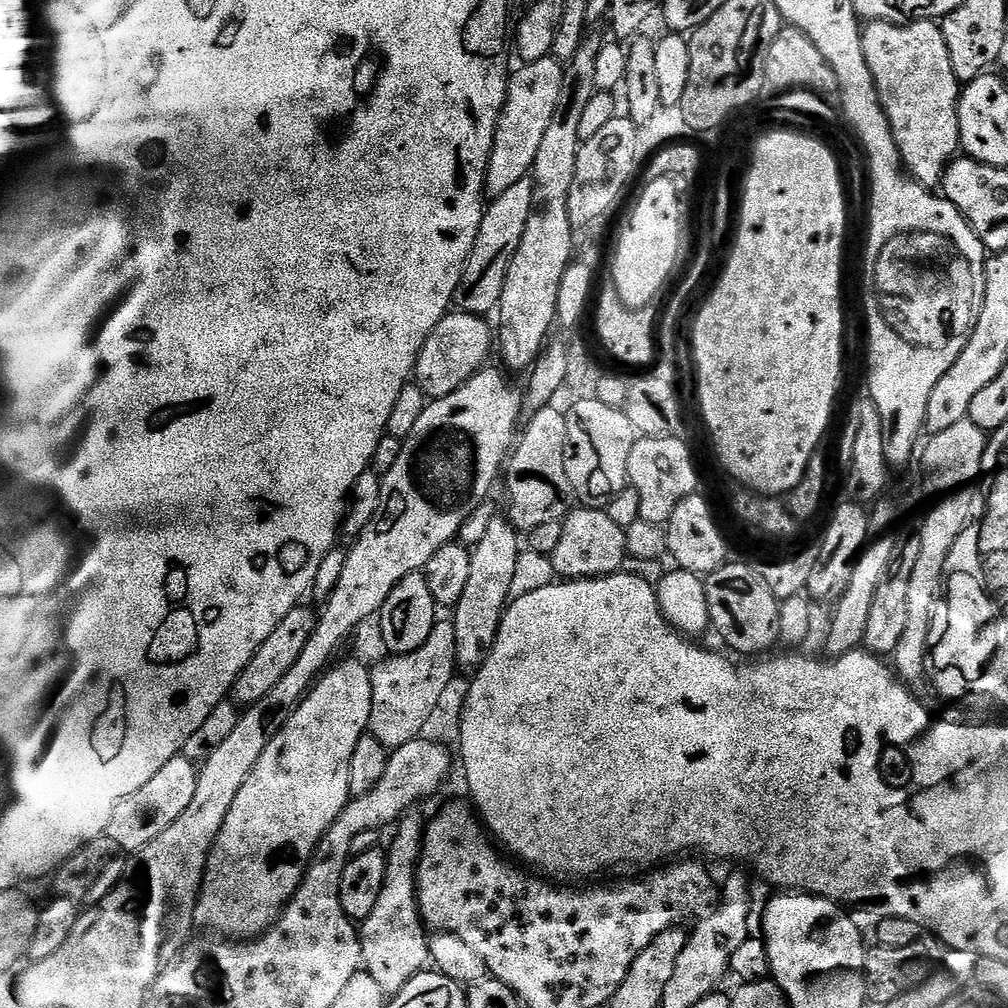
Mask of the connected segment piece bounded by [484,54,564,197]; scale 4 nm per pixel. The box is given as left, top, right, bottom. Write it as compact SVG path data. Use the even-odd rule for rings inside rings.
M549 54L540 60L530 60L519 65L521 68L511 73L508 82L508 97L504 109L500 112L500 121L494 134L494 146L488 159L488 173L484 176L484 190L489 197L502 194L522 178L530 175L534 166L534 158L538 158L538 145L546 134L546 126L550 126L550 118L554 118L554 106L558 106L558 94L562 94L562 78L564 64Z

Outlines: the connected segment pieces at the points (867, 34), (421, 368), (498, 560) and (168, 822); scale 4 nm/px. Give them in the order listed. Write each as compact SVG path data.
M873 20L863 25L860 37L866 66L870 68L880 105L884 108L884 117L888 119L894 142L900 151L900 163L916 183L929 190L935 189L943 179L944 169L961 151L956 105L960 103L962 84L950 66L950 50L946 50L946 38L939 23L934 20L909 20L892 24L888 20Z
M459 310L449 311L447 316L438 322L438 326L425 342L420 357L416 359L414 373L415 383L420 385L424 395L429 398L439 398L458 390L476 372L479 372L488 351L494 348L494 328L483 316L475 316Z
M497 514L490 522L482 542L472 548L470 558L470 579L462 598L458 598L450 619L454 626L456 643L456 662L461 669L479 669L485 663L494 642L498 638L500 624L513 595L514 570L518 567L518 558L522 551L522 536L516 531L511 520Z
M183 754L170 758L170 762L166 762L166 766L162 766L162 770L158 770L158 774L154 774L154 778L150 778L150 782L142 786L142 790L130 794L130 798L126 798L122 806L114 810L114 818L110 818L107 835L123 846L125 852L139 852L141 848L154 842L154 838L158 838L162 830L170 830L170 826L174 826L174 822L182 818L190 802L194 802L194 790L197 786L197 765Z

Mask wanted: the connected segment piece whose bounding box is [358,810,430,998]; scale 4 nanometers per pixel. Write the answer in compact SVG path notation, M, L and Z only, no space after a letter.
M413 810L404 813L395 825L396 833L392 836L392 841L386 844L386 882L382 882L382 894L378 894L378 903L374 906L374 910L370 910L370 914L359 925L358 931L360 934L360 959L362 961L363 971L370 974L370 978L374 978L374 982L378 982L378 986L382 986L385 997L391 998L395 996L398 990L402 990L402 986L406 986L406 982L410 982L410 978L414 978L420 972L425 971L429 967L430 957L428 955L428 942L430 939L429 933L426 931L426 925L420 916L420 894L416 891L416 865L420 862L420 851L424 845L424 830L426 827L426 816L420 813L420 810Z

